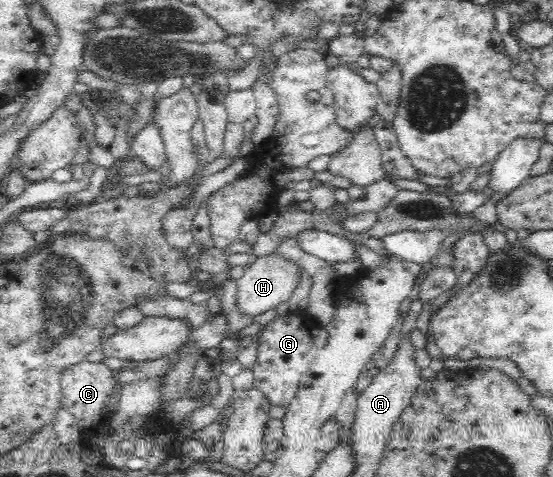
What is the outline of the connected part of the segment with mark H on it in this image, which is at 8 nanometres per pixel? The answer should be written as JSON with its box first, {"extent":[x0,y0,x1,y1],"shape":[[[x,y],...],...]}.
{"extent":[236,253,304,318],"shape":[[[275,253],[264,256],[264,258],[251,259],[244,275],[236,281],[236,308],[238,312],[253,318],[288,301],[299,285],[302,273],[304,272],[293,261]]]}

